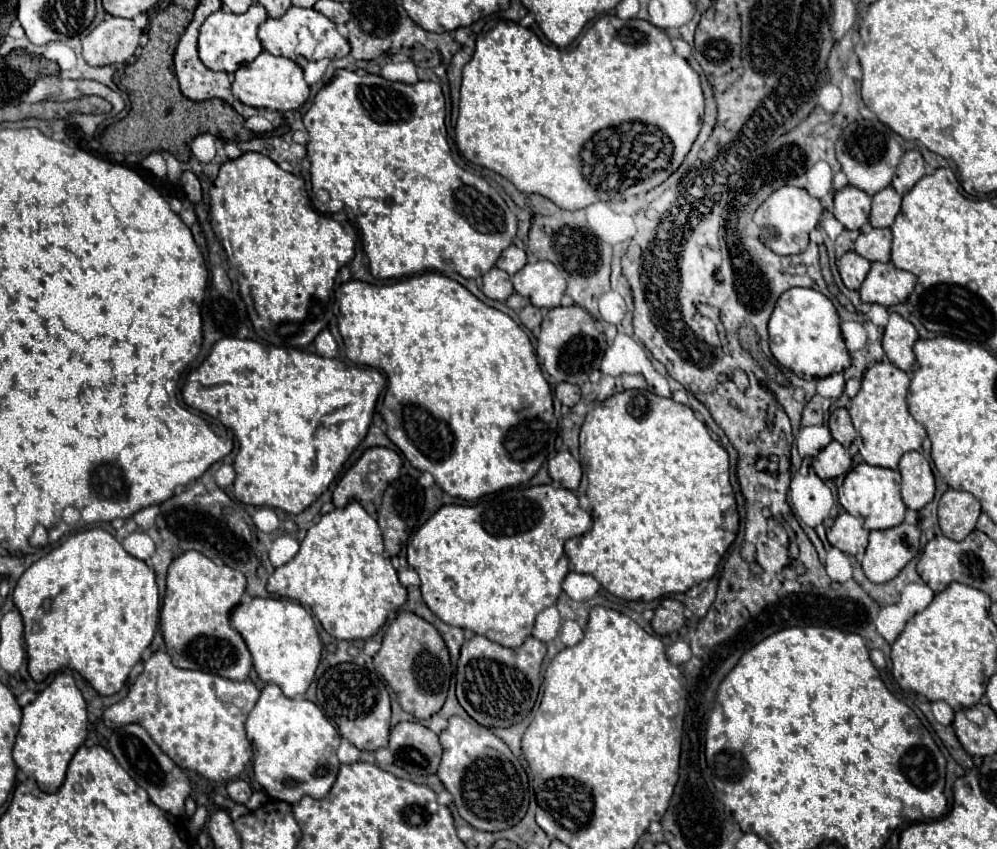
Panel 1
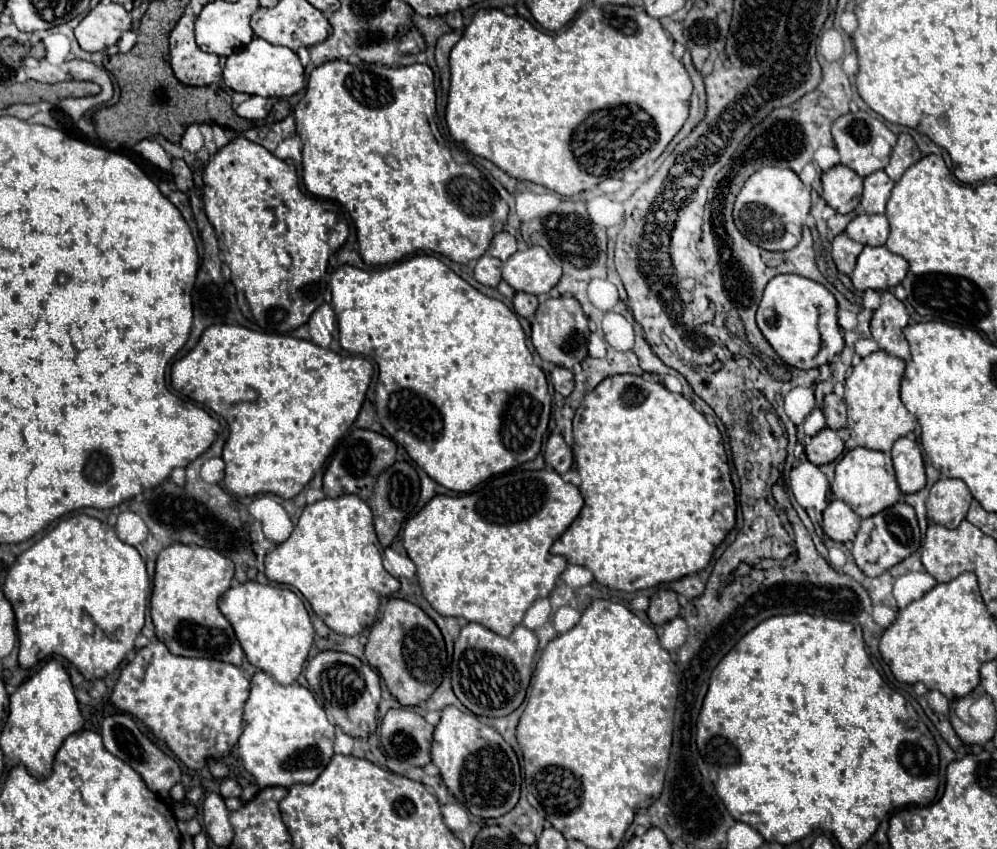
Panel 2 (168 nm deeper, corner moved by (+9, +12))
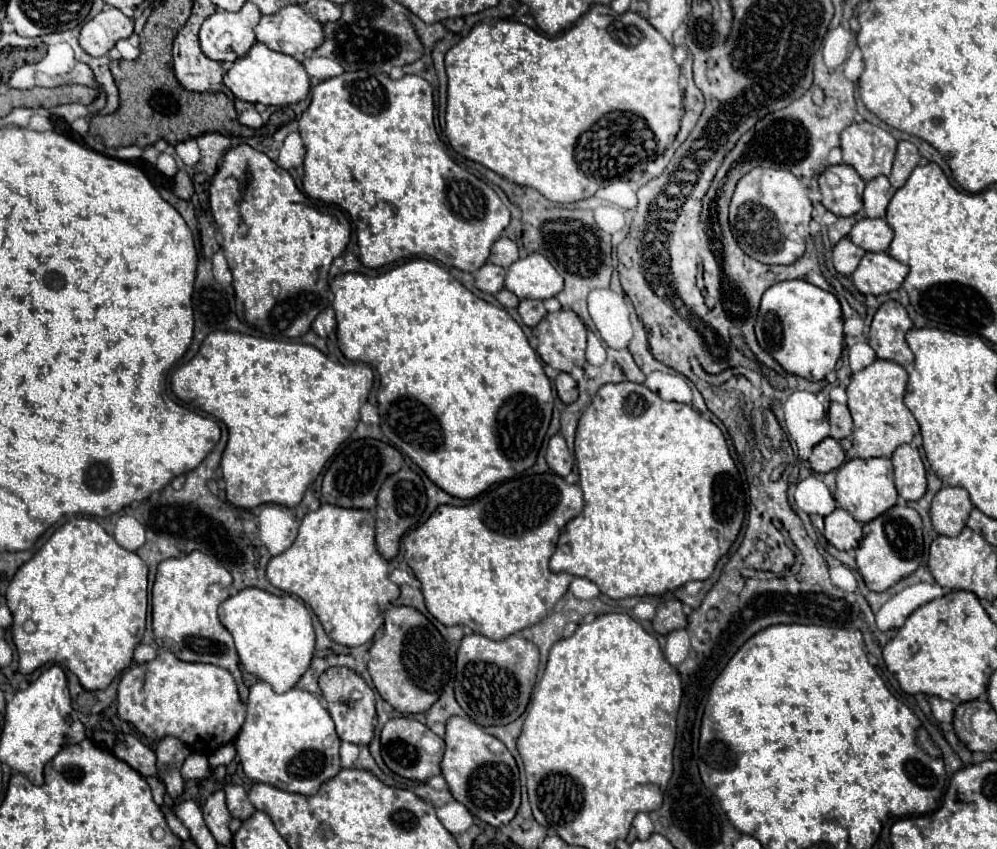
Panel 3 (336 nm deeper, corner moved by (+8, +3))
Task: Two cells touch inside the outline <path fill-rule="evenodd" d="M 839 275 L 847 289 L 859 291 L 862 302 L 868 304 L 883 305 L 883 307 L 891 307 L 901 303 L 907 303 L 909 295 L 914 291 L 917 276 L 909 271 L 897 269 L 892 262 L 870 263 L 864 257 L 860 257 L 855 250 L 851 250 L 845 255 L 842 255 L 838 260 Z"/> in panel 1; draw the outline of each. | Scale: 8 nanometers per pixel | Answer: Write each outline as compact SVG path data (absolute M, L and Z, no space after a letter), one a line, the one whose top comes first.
M855 250L842 255L838 260L839 275L847 289L859 290L871 270L871 263L860 257Z
M874 262L858 291L862 302L888 308L892 305L907 303L917 282L916 275L897 269L892 262Z

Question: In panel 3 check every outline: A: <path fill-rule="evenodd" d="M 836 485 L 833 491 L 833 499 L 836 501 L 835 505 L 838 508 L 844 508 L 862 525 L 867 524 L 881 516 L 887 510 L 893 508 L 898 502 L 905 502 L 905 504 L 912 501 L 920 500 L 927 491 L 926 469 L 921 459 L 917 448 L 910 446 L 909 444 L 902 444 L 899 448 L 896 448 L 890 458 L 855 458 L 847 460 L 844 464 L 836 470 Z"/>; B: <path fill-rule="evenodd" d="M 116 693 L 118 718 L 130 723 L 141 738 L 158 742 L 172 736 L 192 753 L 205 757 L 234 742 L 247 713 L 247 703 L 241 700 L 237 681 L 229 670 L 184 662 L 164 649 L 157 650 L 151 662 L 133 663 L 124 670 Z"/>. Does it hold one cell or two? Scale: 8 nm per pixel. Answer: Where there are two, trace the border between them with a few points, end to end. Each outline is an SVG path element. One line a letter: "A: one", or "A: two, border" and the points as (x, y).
A: two, border (890, 458), (893, 481), (899, 500)
B: one

